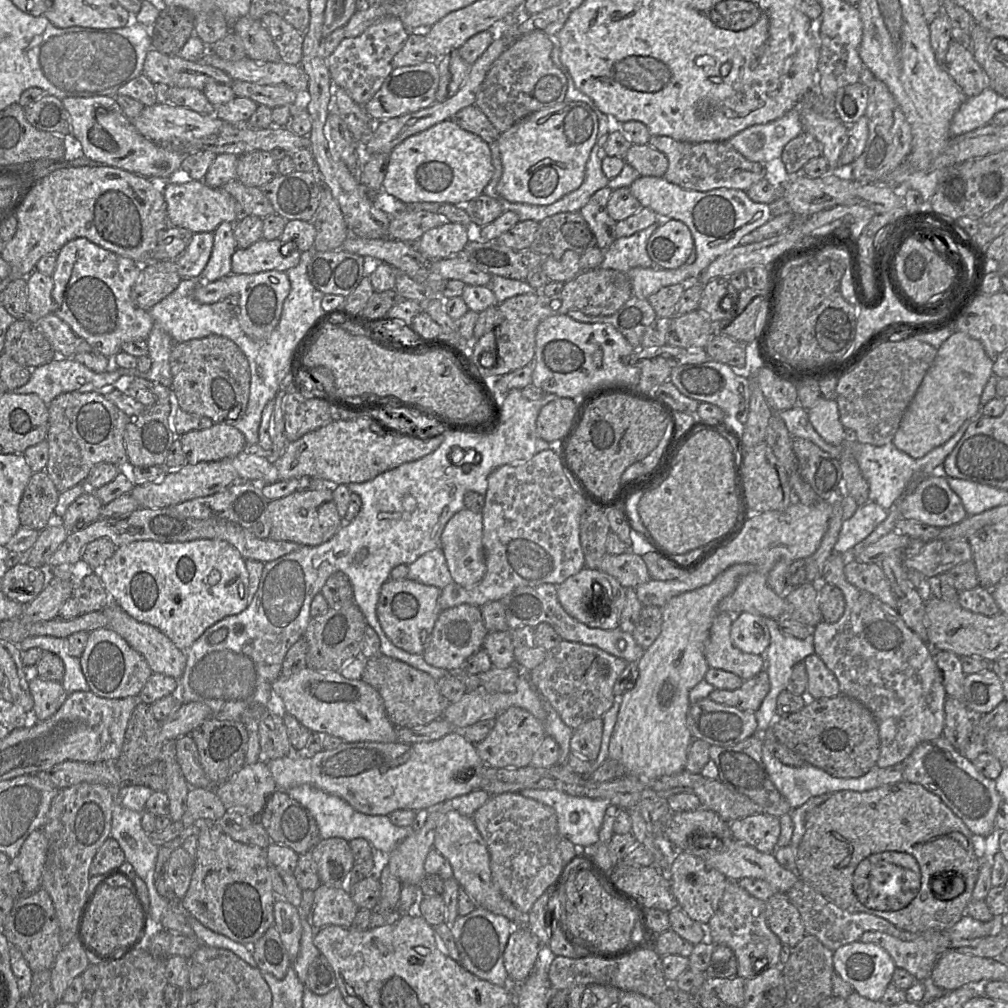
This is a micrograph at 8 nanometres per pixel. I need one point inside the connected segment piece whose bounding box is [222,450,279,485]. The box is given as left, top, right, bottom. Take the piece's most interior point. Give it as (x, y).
(251, 467)

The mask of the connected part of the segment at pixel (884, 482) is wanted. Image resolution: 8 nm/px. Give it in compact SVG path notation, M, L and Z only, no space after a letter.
M979 412L976 416L968 419L945 444L933 449L920 459L913 459L907 454L899 451L894 446L893 442L884 446L862 444L858 441L850 443L849 446L852 448L852 452L858 462L861 474L869 484L869 501L874 502L886 511L889 511L901 498L909 481L915 473L921 472L926 476L930 476L936 472L940 472L940 468L942 467L945 459L958 444L967 430L967 427L974 420L979 419L980 417L982 417L982 415Z

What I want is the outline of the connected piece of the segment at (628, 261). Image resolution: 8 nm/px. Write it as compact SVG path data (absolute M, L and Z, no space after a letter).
M660 219L649 227L628 237L616 239L605 251L600 265L603 269L614 269L627 273L630 269L641 267L664 269L657 266L647 253L647 242L660 225Z

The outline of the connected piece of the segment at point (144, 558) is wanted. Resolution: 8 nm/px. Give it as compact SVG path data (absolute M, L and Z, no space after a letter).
M141 540L117 547L114 555L99 570L99 577L111 601L137 621L156 627L179 649L187 651L210 626L244 611L250 604L249 573L245 561L233 545L223 540L172 543Z

